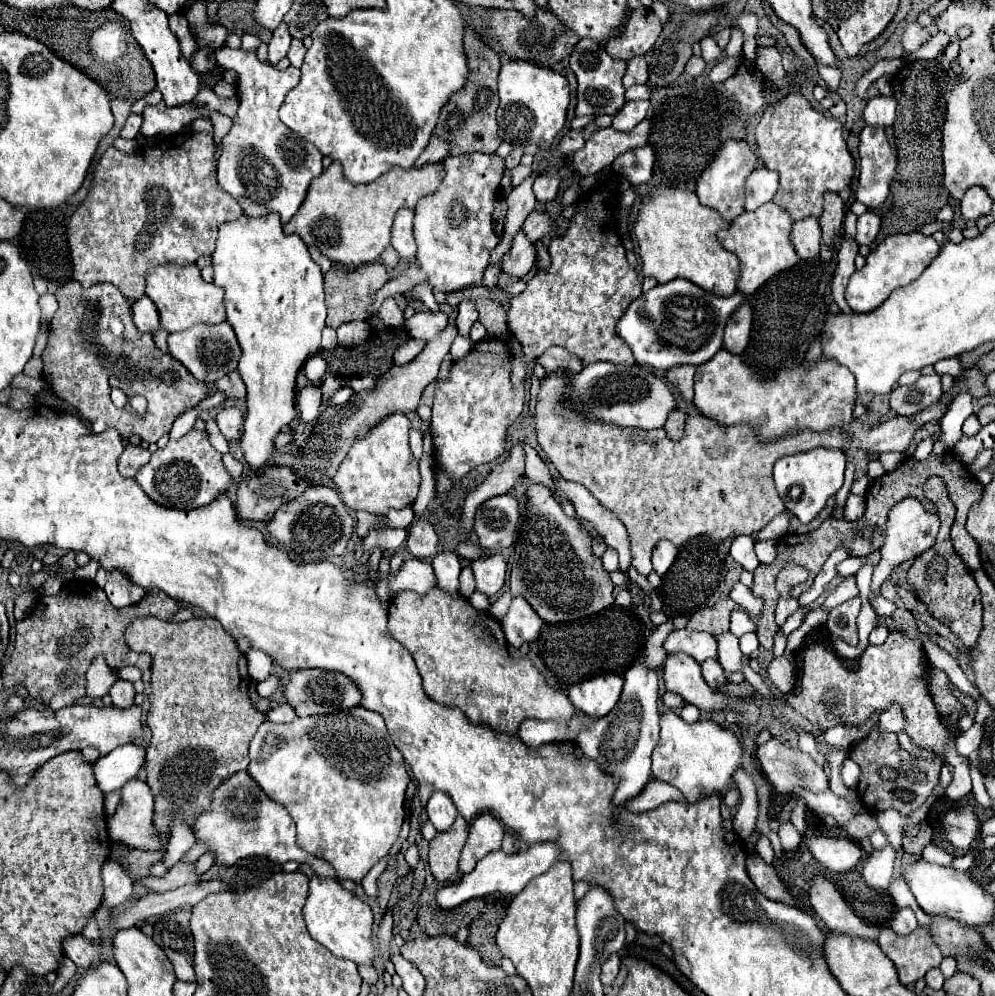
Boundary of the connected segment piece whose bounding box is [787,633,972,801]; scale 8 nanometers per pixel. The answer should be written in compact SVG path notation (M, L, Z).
M889 633L887 641L879 647L867 647L861 655L857 669L845 669L837 653L815 643L805 649L801 693L787 695L789 705L809 719L819 729L831 729L835 725L861 725L873 713L887 711L893 703L901 707L905 715L905 733L911 737L917 749L943 753L945 763L953 765L954 774L946 790L946 796L959 801L972 789L967 757L957 753L955 737L945 729L941 715L935 709L929 691L929 669L925 663L923 645L917 639L909 639L901 633Z

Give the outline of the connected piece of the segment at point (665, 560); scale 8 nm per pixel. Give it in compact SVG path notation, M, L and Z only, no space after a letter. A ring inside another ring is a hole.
M661 541L657 543L657 547L653 549L653 569L657 575L665 575L669 571L669 567L675 563L679 549L669 543L669 541Z

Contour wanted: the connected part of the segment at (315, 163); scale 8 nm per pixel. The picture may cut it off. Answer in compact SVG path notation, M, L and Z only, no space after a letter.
M221 47L215 53L215 59L219 67L235 69L239 75L239 111L231 131L223 139L217 183L225 193L237 199L245 215L261 217L279 213L281 223L285 225L303 203L311 179L323 173L323 155L309 141L291 133L277 115L287 91L299 83L299 69L287 67L285 71L277 71L271 65L261 63L255 51L247 53L229 47Z

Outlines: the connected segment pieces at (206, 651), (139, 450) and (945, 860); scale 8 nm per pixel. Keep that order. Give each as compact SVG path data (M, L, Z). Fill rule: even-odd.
M145 617L145 619L133 619L131 627L127 629L125 633L125 639L127 639L127 645L133 649L133 651L143 651L143 653L149 653L153 657L153 665L151 665L151 695L149 695L149 703L151 703L151 709L147 713L147 727L151 729L153 733L153 739L151 739L151 745L147 747L147 763L145 763L145 773L147 773L147 785L151 787L153 795L155 795L155 825L159 827L159 831L165 835L165 847L167 847L167 839L171 835L169 831L169 817L179 817L183 823L191 823L191 819L195 815L199 815L201 811L207 811L209 809L209 801L211 801L211 793L217 789L217 785L227 777L227 775L233 775L241 769L247 769L249 765L249 743L257 731L257 727L263 723L263 715L259 711L253 709L253 705L249 703L247 699L247 685L249 685L249 675L247 675L247 659L245 655L239 651L235 639L221 627L221 623L217 619L211 619L211 617L193 617L191 621L185 621L185 623L167 623L167 621L161 621L161 619L155 619L155 617Z
M127 445L123 455L119 457L119 473L123 477L135 477L135 473L145 465L149 463L149 457L151 453L143 447L135 447L135 445Z
M933 843L923 849L921 857L923 857L925 861L935 863L935 865L941 865L941 867L951 867L951 863L953 863L953 857L951 857L947 851L943 851L941 847L935 847Z

